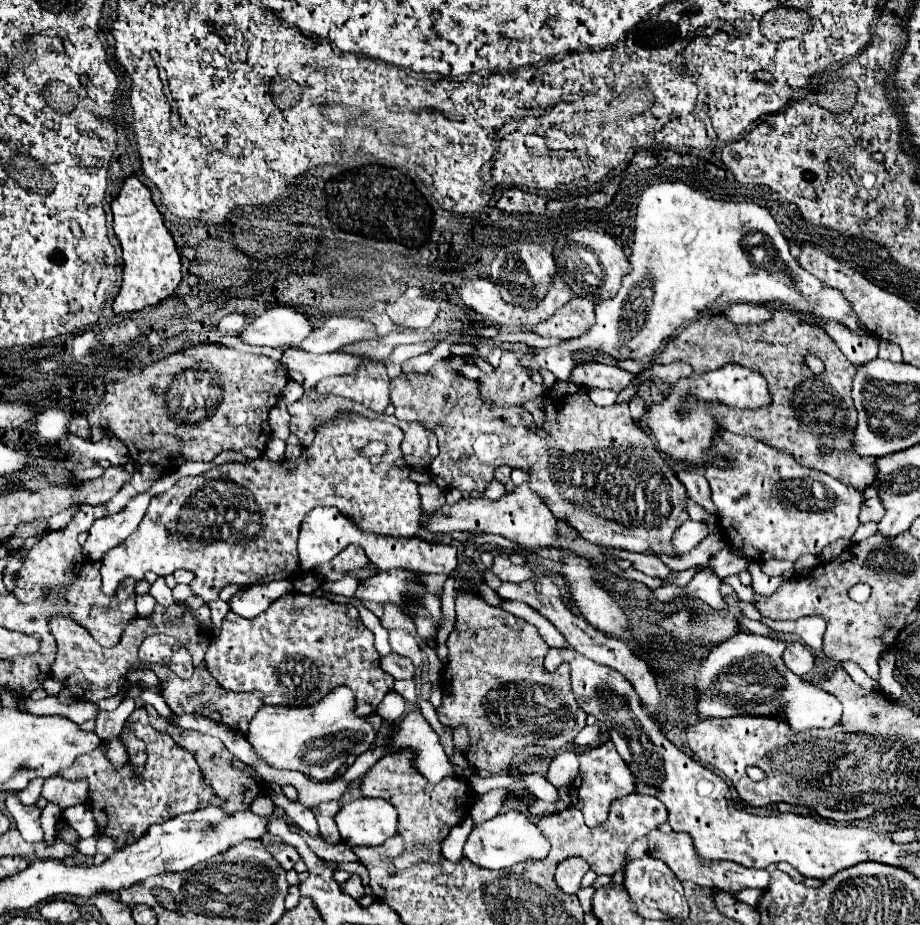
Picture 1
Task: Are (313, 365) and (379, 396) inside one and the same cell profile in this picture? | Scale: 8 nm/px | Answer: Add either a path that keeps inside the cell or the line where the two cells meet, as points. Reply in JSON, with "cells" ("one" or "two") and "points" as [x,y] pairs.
{"cells":"two","points":[[315,389],[315,386],[325,378],[342,375],[353,375],[360,371],[360,369],[368,367],[369,364],[381,363],[385,365]]}

